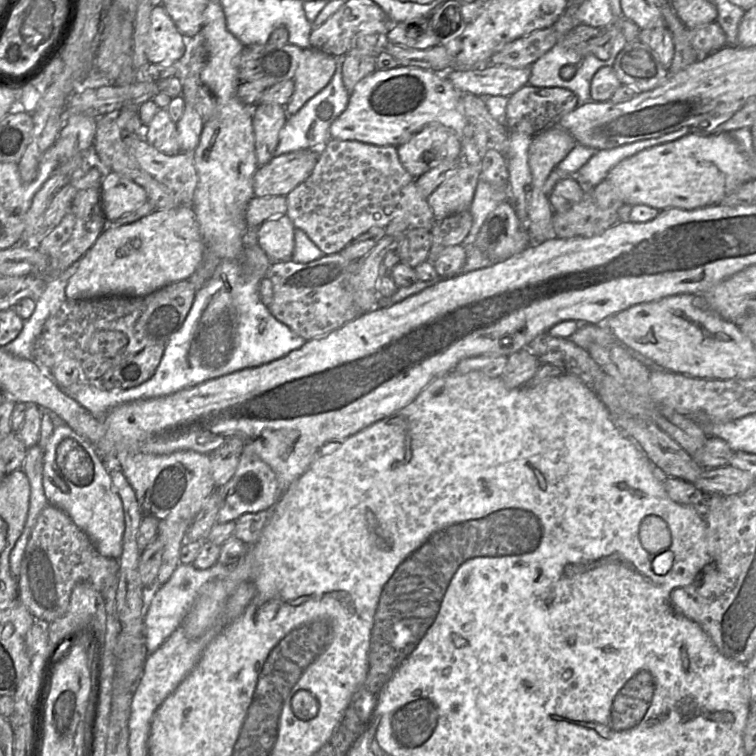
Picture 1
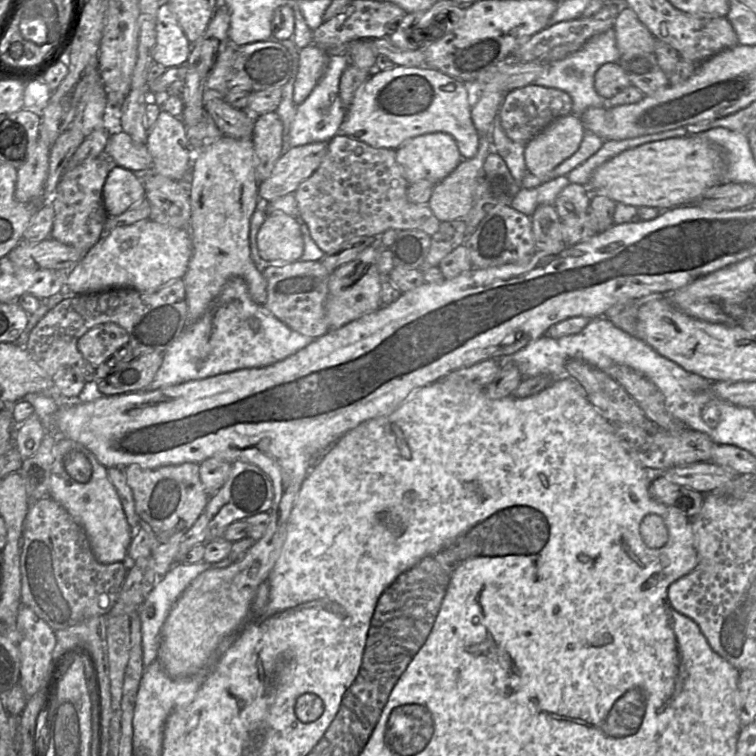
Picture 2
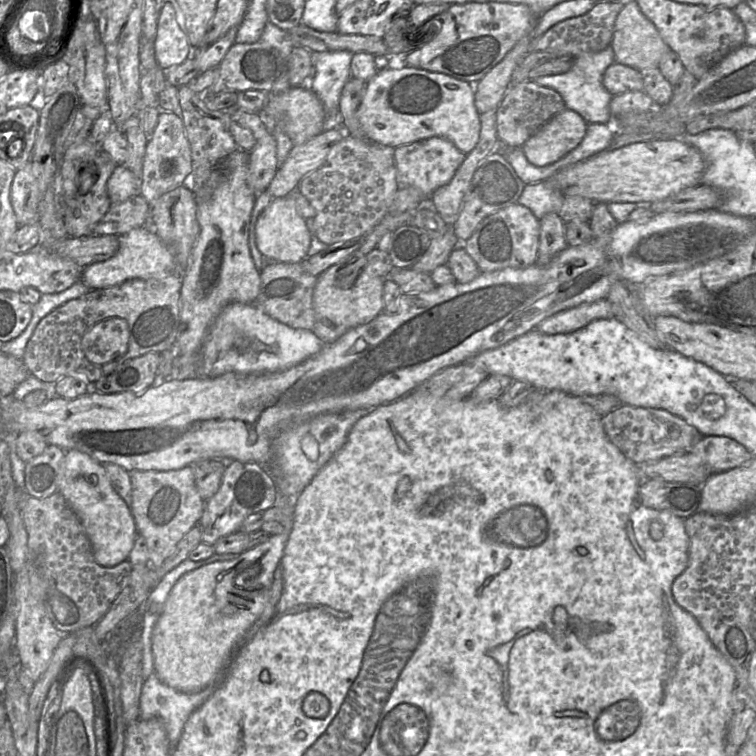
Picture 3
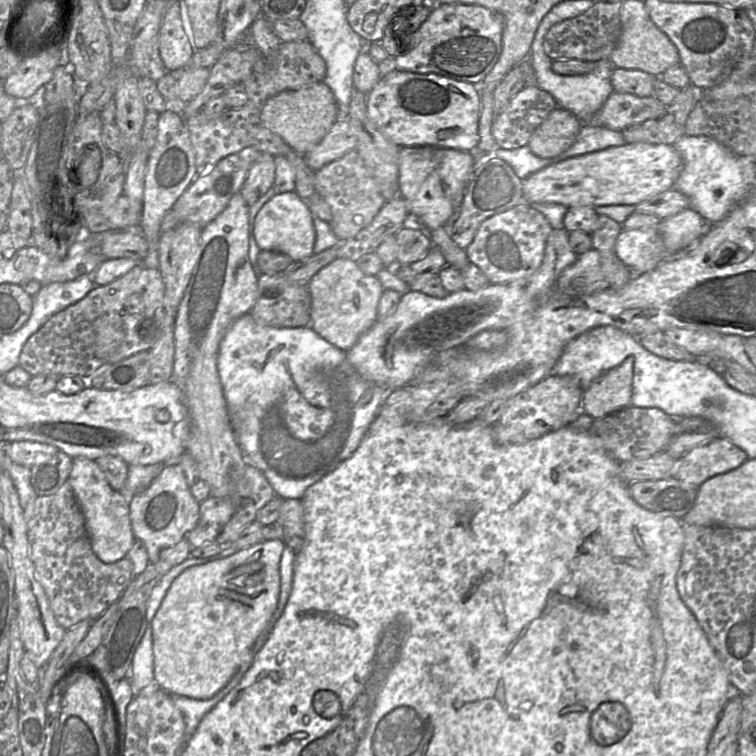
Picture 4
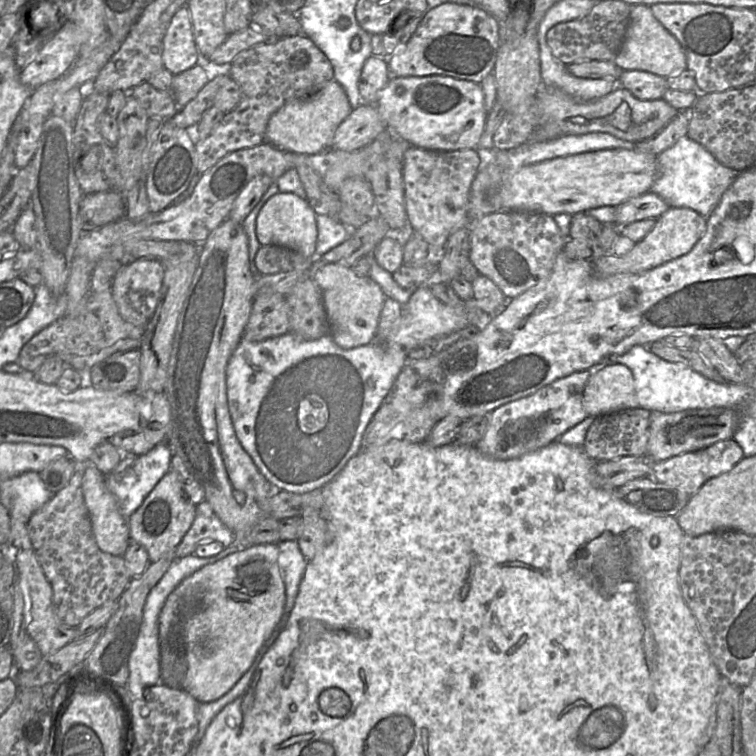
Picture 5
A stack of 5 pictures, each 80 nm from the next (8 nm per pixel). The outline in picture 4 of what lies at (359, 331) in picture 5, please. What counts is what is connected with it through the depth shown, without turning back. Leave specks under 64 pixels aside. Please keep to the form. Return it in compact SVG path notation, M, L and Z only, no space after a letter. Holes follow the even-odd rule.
M337 258L319 270L310 280L309 326L333 346L348 351L378 320L378 304L383 294L378 278L365 274L355 261Z

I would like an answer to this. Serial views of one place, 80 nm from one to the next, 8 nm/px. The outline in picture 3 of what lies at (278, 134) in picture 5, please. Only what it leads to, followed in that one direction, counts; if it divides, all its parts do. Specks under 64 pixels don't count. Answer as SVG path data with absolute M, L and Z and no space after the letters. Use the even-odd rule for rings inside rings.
M308 86L290 87L281 93L270 93L261 112L267 130L281 125L294 145L301 145L323 132L325 110Z

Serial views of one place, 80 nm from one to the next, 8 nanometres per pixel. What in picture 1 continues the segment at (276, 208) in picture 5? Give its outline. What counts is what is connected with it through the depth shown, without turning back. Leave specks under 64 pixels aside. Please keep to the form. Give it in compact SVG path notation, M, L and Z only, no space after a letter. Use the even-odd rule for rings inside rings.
M286 215L264 221L257 228L257 243L272 261L291 261L295 227Z

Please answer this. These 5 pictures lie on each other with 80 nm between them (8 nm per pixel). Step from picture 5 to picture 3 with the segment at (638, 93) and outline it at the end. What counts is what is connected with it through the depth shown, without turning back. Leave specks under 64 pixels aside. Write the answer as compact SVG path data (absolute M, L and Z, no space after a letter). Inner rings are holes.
M617 62L612 63L605 70L602 84L613 96L644 89L640 71Z

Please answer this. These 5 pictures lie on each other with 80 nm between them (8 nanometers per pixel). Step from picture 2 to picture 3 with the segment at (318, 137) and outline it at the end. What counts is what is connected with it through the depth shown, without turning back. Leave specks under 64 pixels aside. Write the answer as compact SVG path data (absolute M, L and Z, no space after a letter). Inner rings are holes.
M345 50L312 52L314 73L308 85L304 86L308 86L324 106L323 131L342 127L340 97L344 85L351 78L353 54Z

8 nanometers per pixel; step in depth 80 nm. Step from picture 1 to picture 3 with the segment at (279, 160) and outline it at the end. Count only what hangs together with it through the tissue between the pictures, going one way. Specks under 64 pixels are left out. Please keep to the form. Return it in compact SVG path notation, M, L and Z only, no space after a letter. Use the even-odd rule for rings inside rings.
M340 127L323 131L301 145L294 145L266 191L273 198L289 196L298 189L302 179L325 163L331 149L344 136L345 132Z

